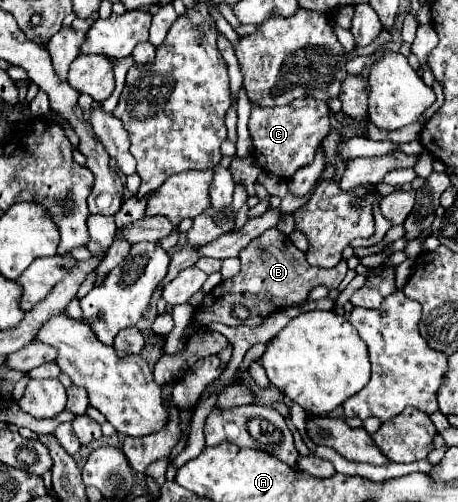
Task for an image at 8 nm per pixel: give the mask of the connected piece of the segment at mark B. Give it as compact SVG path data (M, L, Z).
M268 229L266 233L262 233L262 237L250 241L250 245L246 245L246 249L240 251L238 259L242 263L240 273L234 275L232 279L222 281L206 295L204 303L194 311L194 327L200 329L210 321L234 325L234 315L232 315L234 305L246 305L246 309L250 309L250 317L242 321L244 325L260 325L272 311L306 301L308 293L318 285L326 285L330 291L338 289L338 285L348 273L346 259L342 259L332 269L318 269L308 265L304 253L296 249L292 241L286 235L282 235L278 229Z

